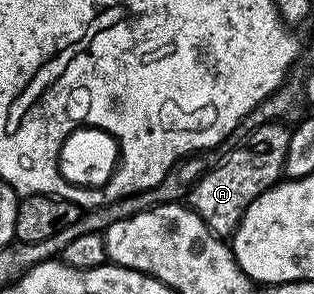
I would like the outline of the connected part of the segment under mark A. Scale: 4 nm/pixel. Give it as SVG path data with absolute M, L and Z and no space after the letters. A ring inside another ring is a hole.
M269 122L260 126L244 142L234 145L234 150L214 170L207 171L198 180L197 186L190 188L187 199L189 209L196 210L214 234L232 235L247 207L264 190L277 185L283 174L290 131L290 127L283 122Z

